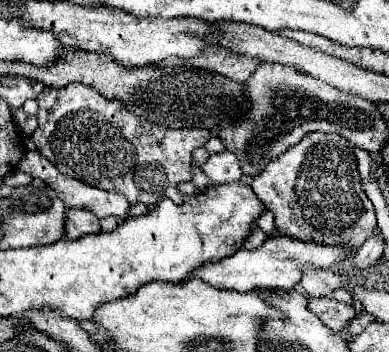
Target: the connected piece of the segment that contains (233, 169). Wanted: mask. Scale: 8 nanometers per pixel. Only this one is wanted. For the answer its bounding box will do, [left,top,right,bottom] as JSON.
[200,151,242,185]

